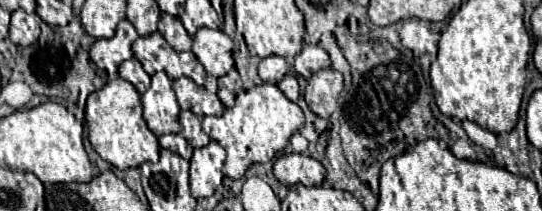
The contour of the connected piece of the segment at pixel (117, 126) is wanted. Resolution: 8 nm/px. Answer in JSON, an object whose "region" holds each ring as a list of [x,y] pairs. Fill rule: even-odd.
{"region":[[[115,79],[109,81],[103,89],[93,91],[87,99],[85,121],[87,121],[89,143],[93,145],[93,149],[101,155],[101,159],[109,161],[117,169],[131,169],[139,167],[145,161],[151,163],[159,161],[161,147],[157,143],[157,137],[141,117],[139,93],[129,81]]]}

